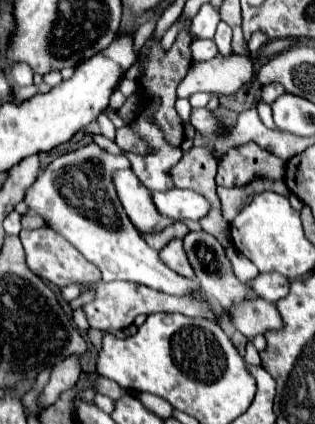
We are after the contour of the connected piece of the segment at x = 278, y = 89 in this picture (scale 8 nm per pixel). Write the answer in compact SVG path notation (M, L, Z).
M270 83L270 85L266 85L266 87L262 87L262 103L268 103L268 105L272 105L280 95L284 93L284 89L282 89L282 85L278 85L278 83Z

